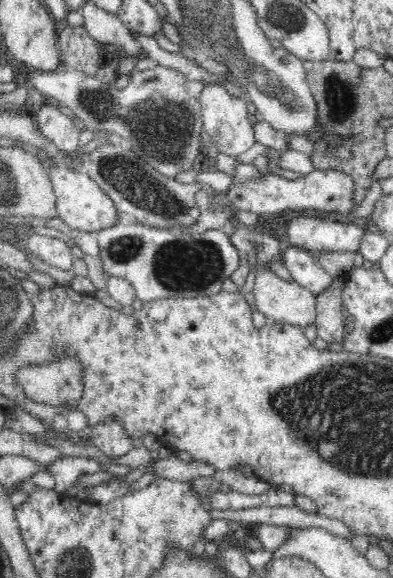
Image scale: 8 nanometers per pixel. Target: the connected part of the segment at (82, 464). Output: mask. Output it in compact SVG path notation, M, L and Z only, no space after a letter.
M62 456L62 458L54 460L50 466L46 467L42 464L41 466L43 466L43 471L48 470L55 478L54 490L62 494L68 487L69 490L73 490L74 483L77 483L78 477L105 470L105 466L99 464L96 460L76 458L76 456Z

